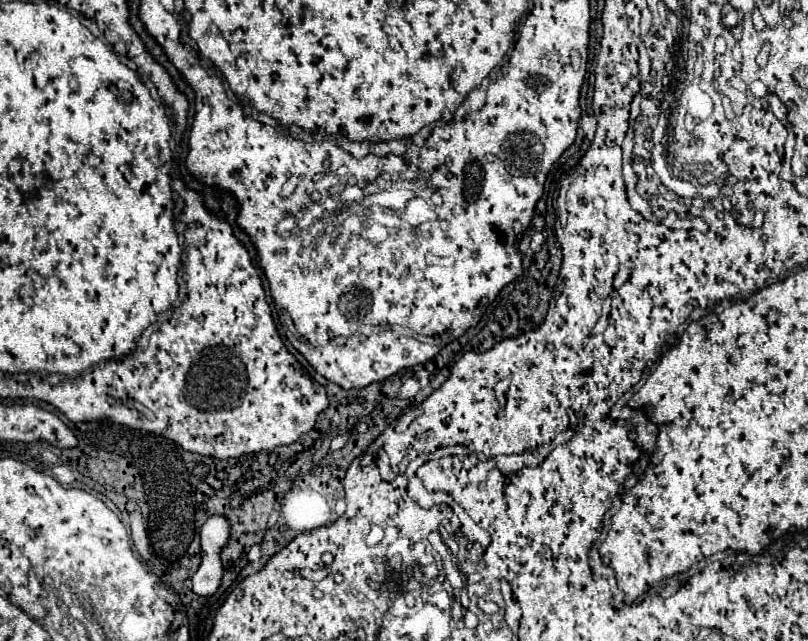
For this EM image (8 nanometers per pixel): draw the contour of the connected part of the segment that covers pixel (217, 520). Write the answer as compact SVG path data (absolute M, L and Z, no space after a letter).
M210 517L200 531L201 564L191 578L191 589L197 595L210 597L220 587L222 563L220 551L228 541L228 521L224 517Z

